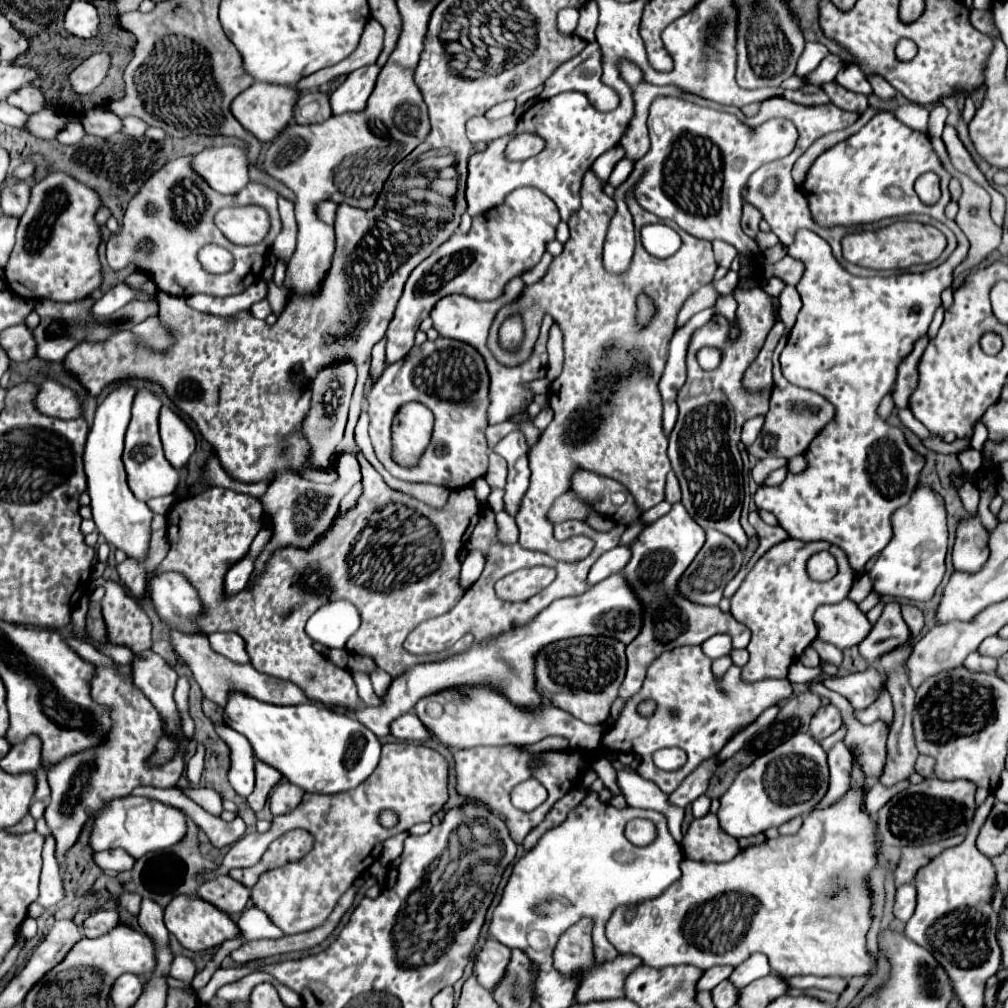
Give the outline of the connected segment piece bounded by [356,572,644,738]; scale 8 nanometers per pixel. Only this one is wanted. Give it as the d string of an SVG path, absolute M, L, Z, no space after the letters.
M616 572L608 576L606 580L590 586L584 594L572 596L572 598L560 598L554 600L546 610L542 610L536 620L524 628L510 630L508 634L502 634L482 646L472 646L468 652L462 652L458 656L452 656L442 662L430 662L408 668L402 676L394 678L386 696L382 698L382 706L378 708L360 708L356 712L356 718L372 730L378 738L390 736L390 722L396 720L400 714L414 708L414 704L428 694L434 694L436 690L452 688L452 686L464 686L464 684L476 684L476 682L488 682L502 690L508 698L514 698L520 706L538 706L542 704L540 694L532 690L532 662L536 650L540 650L548 642L556 642L560 638L572 638L572 636L610 636L624 644L630 644L642 630L644 622L644 604L636 596L636 592L628 586L628 580L622 572Z

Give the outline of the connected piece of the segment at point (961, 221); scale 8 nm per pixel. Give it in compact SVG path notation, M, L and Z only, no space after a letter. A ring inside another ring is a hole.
M932 138L932 146L934 146L934 152L938 154L942 166L946 168L946 172L950 172L952 176L956 176L960 182L962 182L962 196L958 200L958 216L956 216L956 224L960 226L960 230L966 234L966 238L970 240L970 254L968 258L958 266L958 268L976 268L982 260L986 260L992 252L998 250L1000 242L1002 242L1002 228L998 228L992 218L990 218L990 198L988 198L988 192L982 188L982 186L976 186L968 176L962 176L954 170L954 166L950 164L950 158L946 154L946 148L942 144L940 138Z

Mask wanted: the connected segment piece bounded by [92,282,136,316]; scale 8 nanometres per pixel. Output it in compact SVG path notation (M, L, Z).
M116 284L116 286L112 286L98 302L96 302L96 306L94 306L94 314L100 314L100 316L110 316L112 312L116 312L116 310L120 310L124 304L128 304L130 300L134 300L136 296L134 296L134 290L132 288L128 288L126 284Z

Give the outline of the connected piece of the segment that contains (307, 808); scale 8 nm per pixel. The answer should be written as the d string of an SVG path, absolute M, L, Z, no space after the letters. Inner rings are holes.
M414 742L384 744L380 764L360 786L334 796L304 794L300 806L290 814L276 816L268 832L252 832L232 844L220 866L222 872L218 874L228 870L228 858L262 858L266 848L286 830L308 830L314 836L312 850L296 862L264 872L258 884L252 888L252 902L260 910L268 912L272 922L276 922L284 934L314 930L328 918L352 882L374 862L374 854L376 860L380 858L382 842L386 838L406 832L418 822L430 822L432 814L436 814L448 800L446 784L448 762L436 750ZM384 808L400 814L400 822L394 830L386 830L378 824L378 812Z

